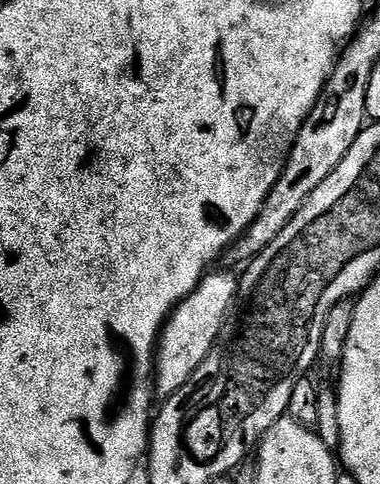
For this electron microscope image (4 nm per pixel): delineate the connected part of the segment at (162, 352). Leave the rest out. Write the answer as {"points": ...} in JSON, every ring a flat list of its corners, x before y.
{"points":[[226,268,218,269,211,269,207,273,202,283,170,314,162,328,162,335,158,337,152,375,152,390,157,397,159,394,159,399,171,398,176,391,184,388,184,384,188,384,196,368,200,368,208,352,212,352,214,342,226,323,226,316,234,307,239,275]]}

